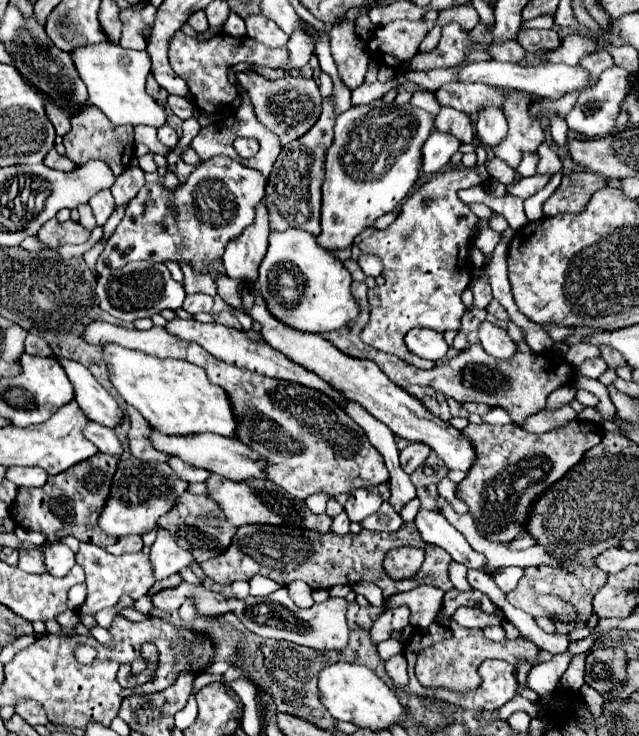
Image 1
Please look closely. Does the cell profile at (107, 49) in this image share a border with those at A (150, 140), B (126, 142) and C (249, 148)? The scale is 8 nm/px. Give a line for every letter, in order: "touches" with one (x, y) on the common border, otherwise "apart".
A: touches (147, 125)
B: touches (108, 117)
C: apart

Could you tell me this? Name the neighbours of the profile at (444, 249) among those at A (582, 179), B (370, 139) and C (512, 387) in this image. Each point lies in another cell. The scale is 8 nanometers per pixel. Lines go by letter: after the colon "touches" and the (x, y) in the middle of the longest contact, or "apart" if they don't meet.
A: apart
B: touches (437, 172)
C: touches (383, 350)

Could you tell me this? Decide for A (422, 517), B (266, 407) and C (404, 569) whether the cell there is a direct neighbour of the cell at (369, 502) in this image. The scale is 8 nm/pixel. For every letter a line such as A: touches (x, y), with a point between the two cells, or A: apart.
A: apart
B: touches (357, 488)
C: apart

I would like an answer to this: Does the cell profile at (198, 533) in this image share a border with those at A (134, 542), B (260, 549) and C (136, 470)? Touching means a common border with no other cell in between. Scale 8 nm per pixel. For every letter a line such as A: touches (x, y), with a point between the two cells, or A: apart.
A: apart
B: touches (222, 551)
C: touches (170, 509)

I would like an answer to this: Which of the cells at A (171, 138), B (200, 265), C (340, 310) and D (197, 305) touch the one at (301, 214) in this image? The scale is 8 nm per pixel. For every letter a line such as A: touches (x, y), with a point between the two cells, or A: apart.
A: apart
B: touches (263, 187)
C: touches (295, 227)
D: apart

